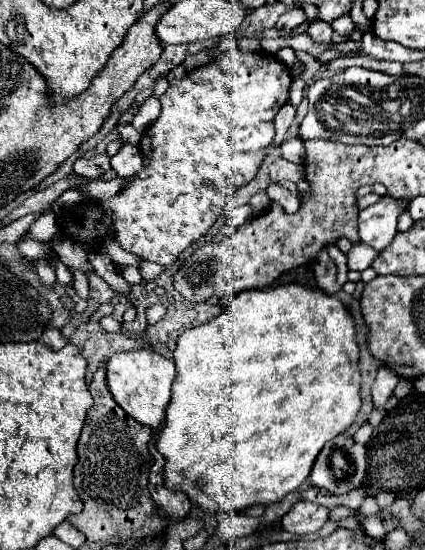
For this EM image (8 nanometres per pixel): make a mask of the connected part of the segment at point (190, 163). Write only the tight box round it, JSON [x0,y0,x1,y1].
[61,51,293,267]

